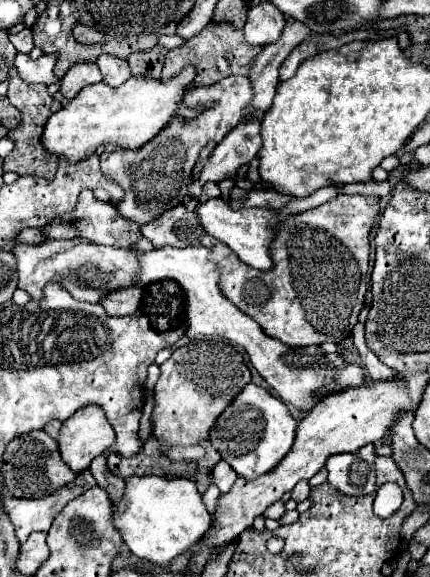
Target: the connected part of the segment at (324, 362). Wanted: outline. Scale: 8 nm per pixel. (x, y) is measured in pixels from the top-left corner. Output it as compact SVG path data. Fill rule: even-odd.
M161 247L153 249L149 253L139 253L135 251L141 265L139 265L139 287L143 289L149 283L157 281L175 281L183 293L185 293L185 305L187 305L187 317L189 325L185 335L191 341L203 341L203 339L225 339L235 345L241 345L253 367L259 371L259 375L267 381L271 391L277 393L277 397L285 403L291 403L299 411L309 411L315 405L313 393L317 387L325 383L323 377L329 377L329 383L333 383L333 391L351 387L351 385L361 385L365 383L365 373L359 365L347 361L345 357L337 357L337 353L325 353L321 347L303 347L303 349L293 349L283 345L277 339L271 339L263 333L259 323L239 311L225 295L221 295L221 289L217 287L219 271L217 265L209 259L211 249L209 247L185 247L185 249L175 249L175 247Z

